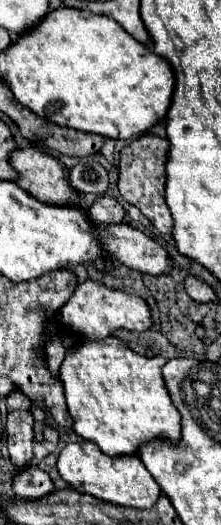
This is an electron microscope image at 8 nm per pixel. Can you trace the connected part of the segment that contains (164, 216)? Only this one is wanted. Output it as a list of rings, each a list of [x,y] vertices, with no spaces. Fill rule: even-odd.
[[[144,134],[120,150],[120,178],[118,188],[126,202],[134,204],[162,234],[172,232],[172,216],[164,202],[164,188],[166,188],[166,160],[168,160],[170,142],[154,136]]]

